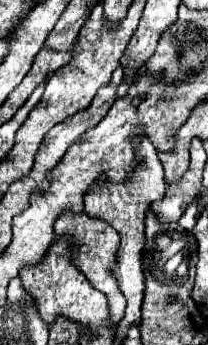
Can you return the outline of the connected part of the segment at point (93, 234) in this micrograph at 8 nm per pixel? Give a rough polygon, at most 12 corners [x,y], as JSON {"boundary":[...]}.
{"boundary":[[87,212],[61,214],[57,236],[77,242],[73,262],[109,298],[111,322],[125,296],[109,268],[117,260],[117,232]]}

